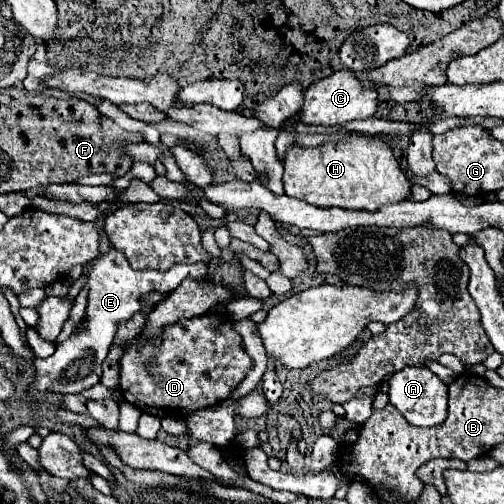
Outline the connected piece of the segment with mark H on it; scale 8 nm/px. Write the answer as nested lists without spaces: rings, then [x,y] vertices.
[[[351,137],[345,143],[325,143],[321,147],[303,149],[293,145],[285,155],[285,173],[283,185],[285,193],[295,199],[305,199],[317,207],[341,207],[349,211],[377,211],[381,203],[401,203],[411,197],[411,183],[399,167],[397,157],[381,139],[365,139],[365,137]]]

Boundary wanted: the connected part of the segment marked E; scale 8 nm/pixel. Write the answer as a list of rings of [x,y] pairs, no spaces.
[[[111,247],[107,253],[99,255],[97,259],[83,265],[89,269],[83,291],[87,291],[87,307],[85,317],[79,323],[79,327],[71,333],[67,341],[57,345],[55,353],[47,359],[37,359],[33,363],[35,369],[35,383],[31,389],[35,391],[51,391],[51,393],[81,393],[101,379],[101,365],[109,353],[109,347],[113,343],[113,337],[117,335],[117,325],[129,321],[133,313],[139,313],[143,309],[145,297],[151,293],[167,295],[173,291],[183,279],[197,279],[201,281],[207,275],[209,263],[193,263],[183,265],[177,263],[169,271],[135,271],[127,261],[125,255]]]

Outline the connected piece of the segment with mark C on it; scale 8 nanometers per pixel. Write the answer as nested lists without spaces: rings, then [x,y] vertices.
[[[343,69],[343,71],[337,71],[313,85],[309,85],[303,93],[303,107],[299,111],[299,117],[305,125],[325,125],[325,127],[333,127],[333,125],[345,125],[349,121],[355,121],[355,119],[367,119],[375,113],[377,109],[377,93],[375,89],[365,89],[359,79]]]

